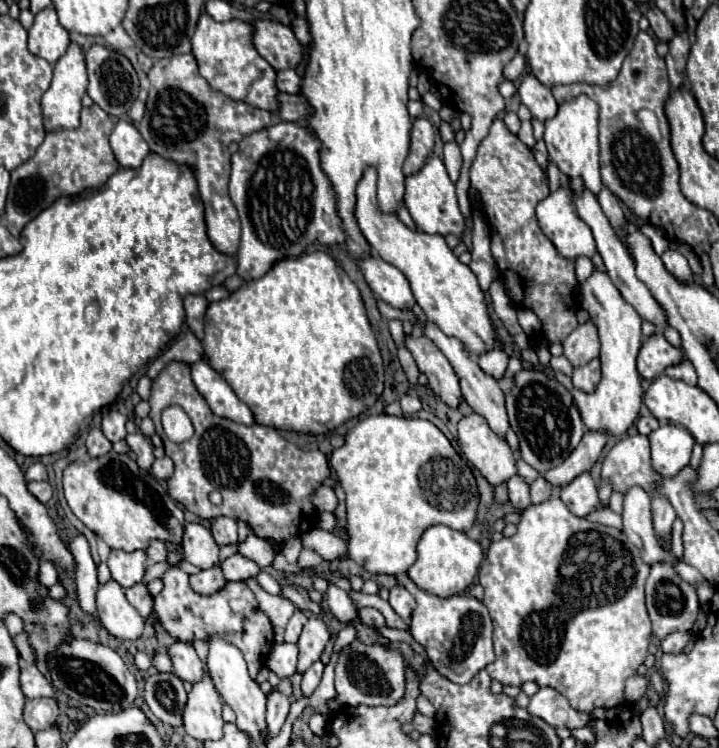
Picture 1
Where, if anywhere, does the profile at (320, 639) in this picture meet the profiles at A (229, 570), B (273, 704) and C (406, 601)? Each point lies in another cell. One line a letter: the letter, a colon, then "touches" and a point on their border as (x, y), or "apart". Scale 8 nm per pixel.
A: apart
B: apart
C: apart

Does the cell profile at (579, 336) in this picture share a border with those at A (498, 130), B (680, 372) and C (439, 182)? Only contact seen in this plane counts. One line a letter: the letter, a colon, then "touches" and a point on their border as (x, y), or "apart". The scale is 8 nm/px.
A: touches (569, 333)
B: apart
C: apart

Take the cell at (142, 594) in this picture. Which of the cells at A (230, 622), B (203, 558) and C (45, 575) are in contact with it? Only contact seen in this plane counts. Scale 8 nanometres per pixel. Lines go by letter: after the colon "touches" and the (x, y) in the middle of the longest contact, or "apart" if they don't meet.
A: touches (153, 604)
B: apart
C: apart

